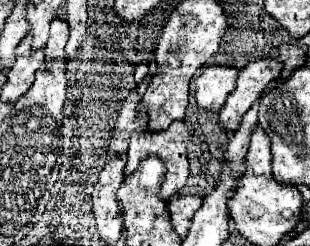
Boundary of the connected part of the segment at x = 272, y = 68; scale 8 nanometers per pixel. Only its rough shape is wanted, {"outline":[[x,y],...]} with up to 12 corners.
{"outline":[[260,58],[246,64],[232,96],[220,110],[224,130],[280,78],[282,62]]}

